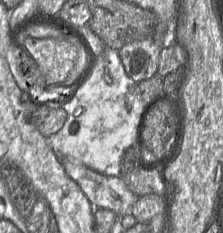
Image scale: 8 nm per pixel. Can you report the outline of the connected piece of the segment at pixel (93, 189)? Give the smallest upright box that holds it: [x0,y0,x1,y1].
[60,157,139,216]

